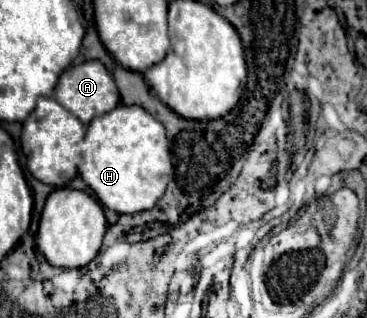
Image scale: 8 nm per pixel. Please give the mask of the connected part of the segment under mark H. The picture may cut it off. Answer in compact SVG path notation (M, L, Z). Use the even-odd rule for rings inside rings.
M118 105L110 113L94 117L86 127L86 137L80 147L80 177L96 193L102 205L118 215L134 215L152 209L164 195L174 171L164 125L140 107Z

